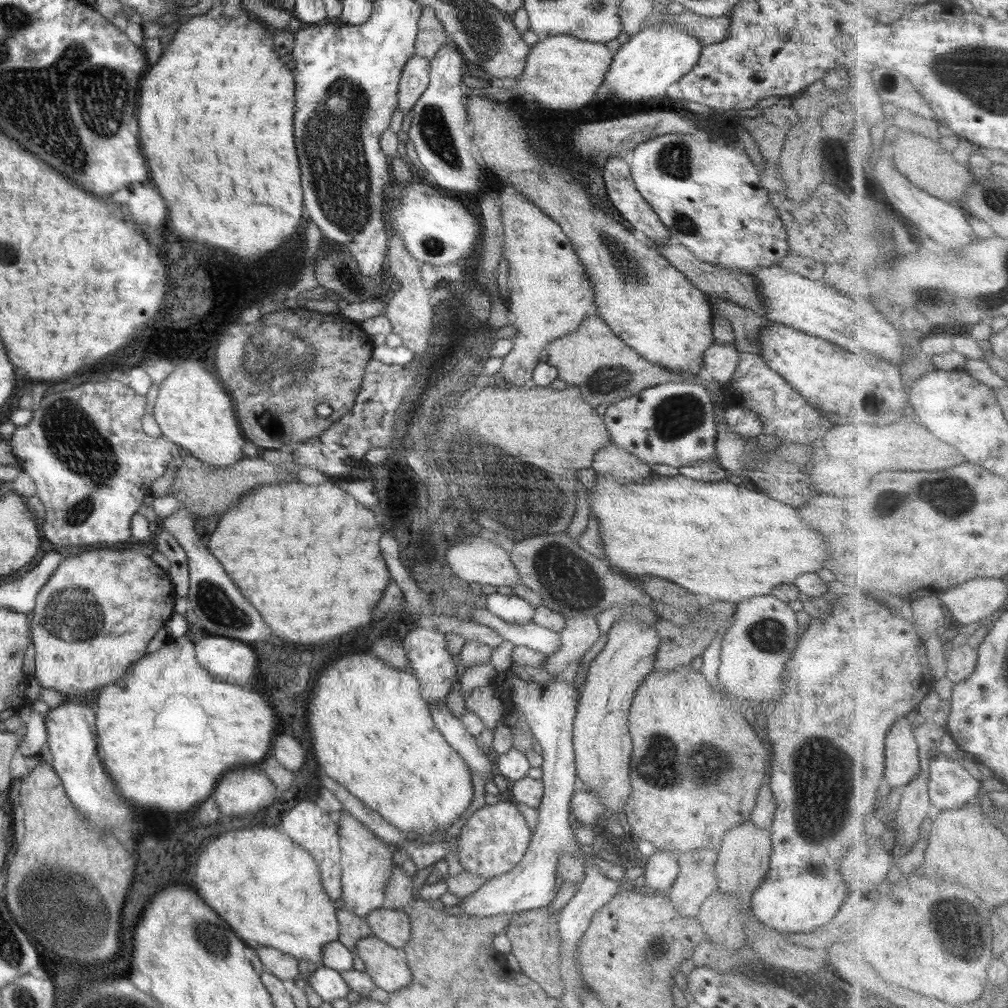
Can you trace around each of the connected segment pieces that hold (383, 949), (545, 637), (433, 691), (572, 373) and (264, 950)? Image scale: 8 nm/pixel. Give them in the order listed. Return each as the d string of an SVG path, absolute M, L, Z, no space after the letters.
M377 936L361 938L354 953L362 958L365 973L382 990L393 993L412 982L412 973L402 949L386 944Z
M485 606L474 609L473 617L478 624L498 631L503 640L509 640L514 646L526 646L547 656L552 656L562 646L559 632L534 622L526 625L510 624L492 614Z
M416 626L415 630L408 631L403 638L405 649L409 658L408 672L412 673L420 684L420 692L426 704L440 704L445 700L450 692L450 688L455 684L458 674L456 661L448 651L447 635L436 629Z
M599 316L586 317L573 333L552 340L545 350L546 362L557 368L558 379L580 387L582 398L593 407L608 406L657 384L683 381L681 373L652 364L638 355Z
M257 946L255 951L265 970L288 985L291 985L295 978L300 976L299 962L293 956L272 947Z

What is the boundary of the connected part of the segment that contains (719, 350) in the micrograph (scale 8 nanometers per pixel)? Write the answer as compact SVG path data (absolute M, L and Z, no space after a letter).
M713 344L705 352L705 369L722 386L735 373L739 363L739 351L735 344Z

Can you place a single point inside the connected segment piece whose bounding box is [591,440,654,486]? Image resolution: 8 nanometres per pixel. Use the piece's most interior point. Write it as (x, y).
(613, 460)

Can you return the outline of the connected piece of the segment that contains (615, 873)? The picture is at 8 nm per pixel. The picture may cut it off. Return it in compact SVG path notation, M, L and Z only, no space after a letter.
M508 670L496 675L493 684L497 684L505 690L510 701L524 713L531 733L540 743L542 748L543 763L542 778L543 797L538 809L538 823L534 830L530 844L526 849L526 854L522 860L506 874L488 879L475 893L462 897L458 906L462 908L464 915L468 916L496 916L497 914L521 913L527 909L537 909L538 907L549 907L557 897L557 889L554 887L556 880L558 857L562 852L569 852L578 855L584 862L599 866L603 872L612 880L627 880L626 869L618 863L601 859L600 855L592 853L582 847L576 841L573 830L575 822L571 816L572 795L581 787L576 783L577 770L575 767L575 753L573 750L573 721L578 708L580 693L571 684L560 680L560 676L552 676L550 682L545 687L540 688L534 682L526 680L518 671Z

